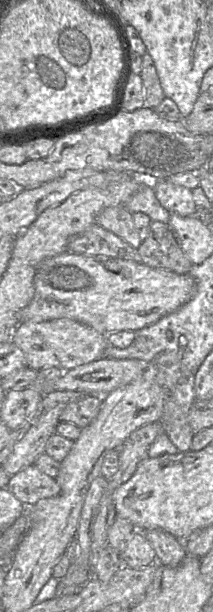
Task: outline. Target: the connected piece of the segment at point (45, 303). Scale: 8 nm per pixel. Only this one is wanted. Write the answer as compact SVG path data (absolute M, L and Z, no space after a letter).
M66 252L43 260L34 275L35 293L31 302L20 312L20 322L41 322L69 318L83 323L107 336L116 331L137 331L154 324L187 303L196 292L196 282L188 274L152 268L142 262L88 256Z

